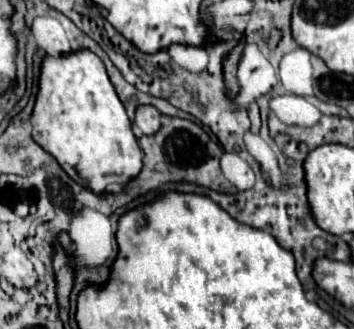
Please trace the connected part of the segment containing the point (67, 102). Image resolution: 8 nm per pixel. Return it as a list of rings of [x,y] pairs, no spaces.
[[[90,50],[44,58],[40,92],[30,122],[32,138],[50,152],[60,166],[72,166],[84,180],[84,186],[96,194],[104,194],[108,184],[124,186],[140,174],[144,152],[132,132],[132,122],[102,60]]]

